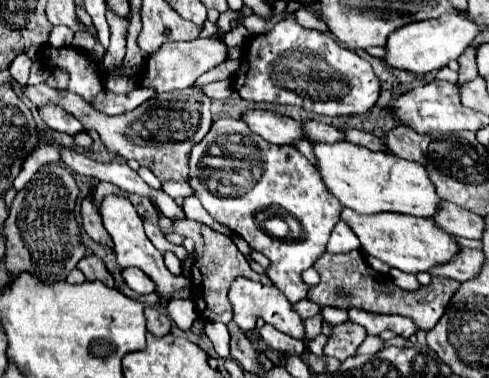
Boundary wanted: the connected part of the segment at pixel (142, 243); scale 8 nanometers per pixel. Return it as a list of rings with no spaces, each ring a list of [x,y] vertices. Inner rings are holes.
[[[105,196],[103,198],[103,204],[99,206],[99,214],[103,218],[103,226],[107,228],[107,232],[111,234],[113,242],[115,242],[115,256],[117,256],[117,262],[123,266],[123,268],[129,268],[129,266],[135,266],[139,270],[143,270],[155,284],[157,284],[157,294],[159,296],[165,296],[167,300],[171,298],[173,292],[185,288],[189,282],[179,276],[175,278],[163,264],[163,254],[151,244],[151,240],[147,238],[145,230],[143,230],[143,222],[139,218],[139,214],[135,212],[135,206],[131,204],[131,200],[127,196]]]

